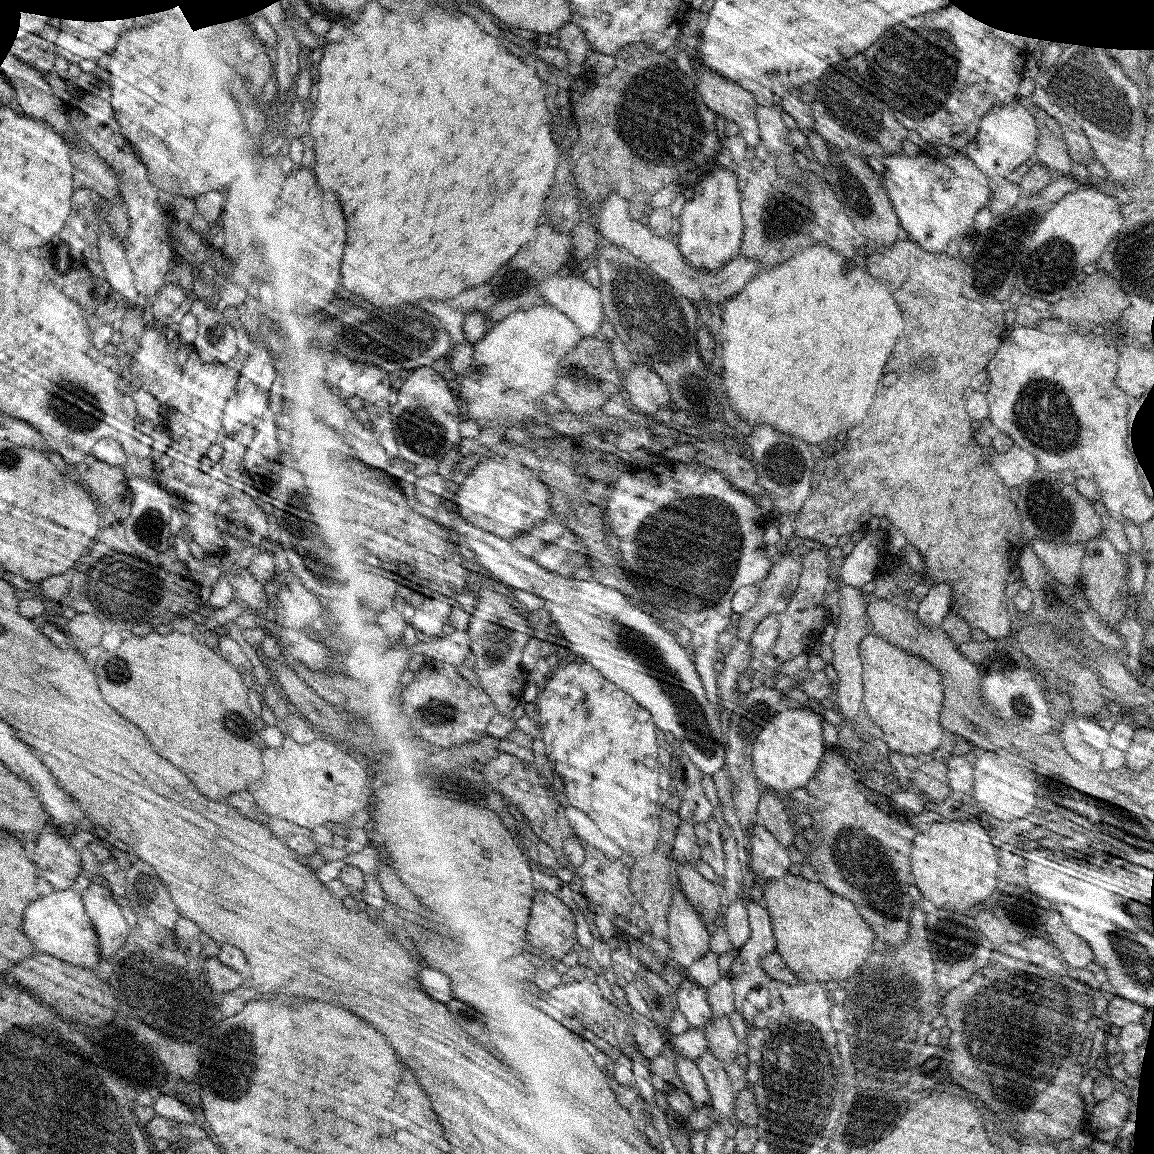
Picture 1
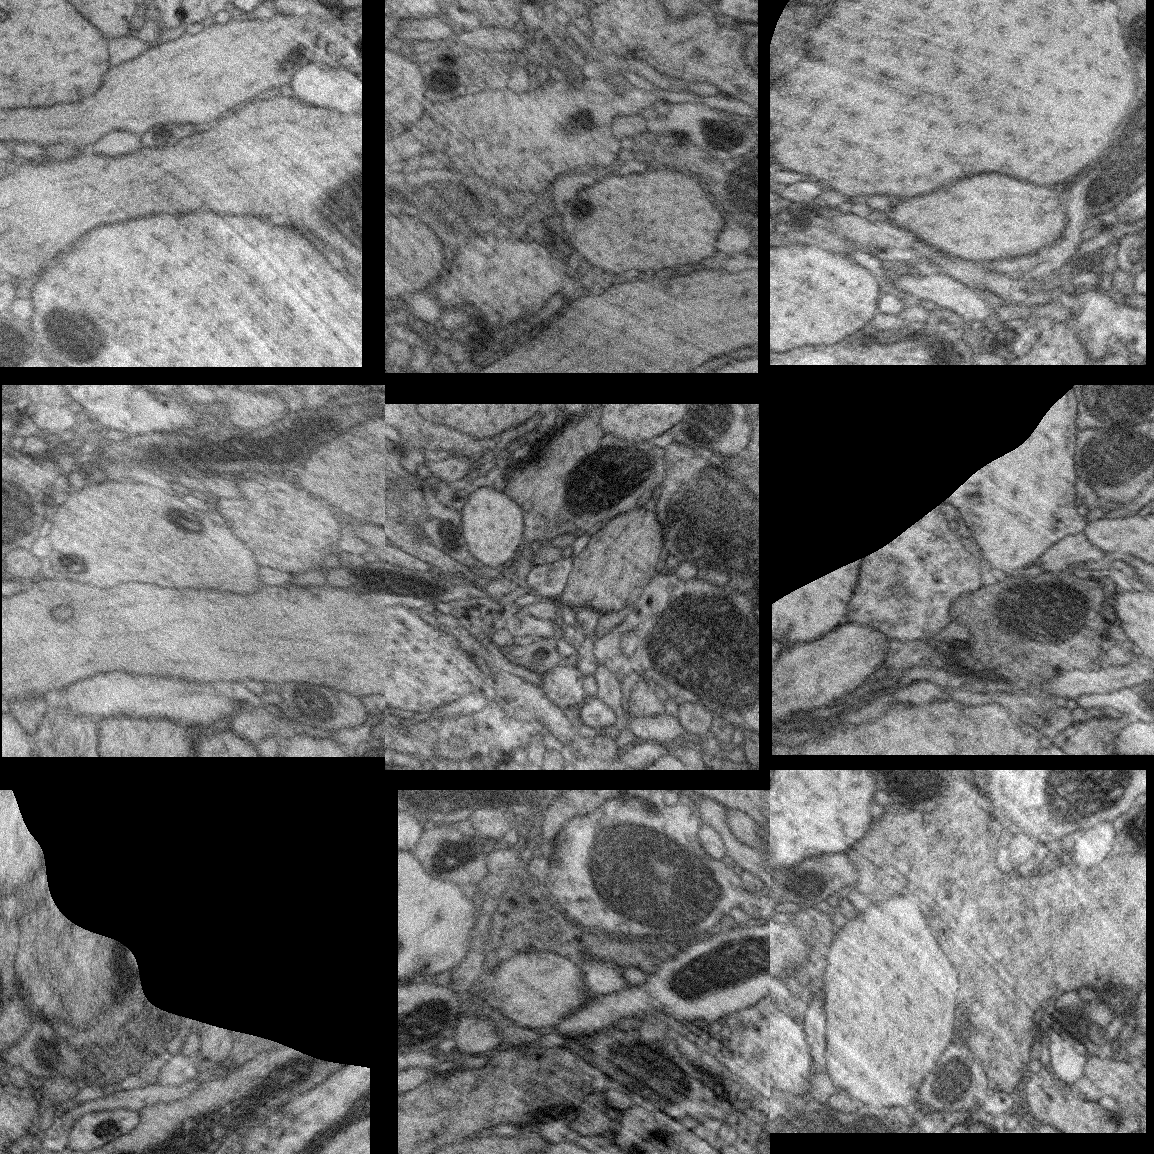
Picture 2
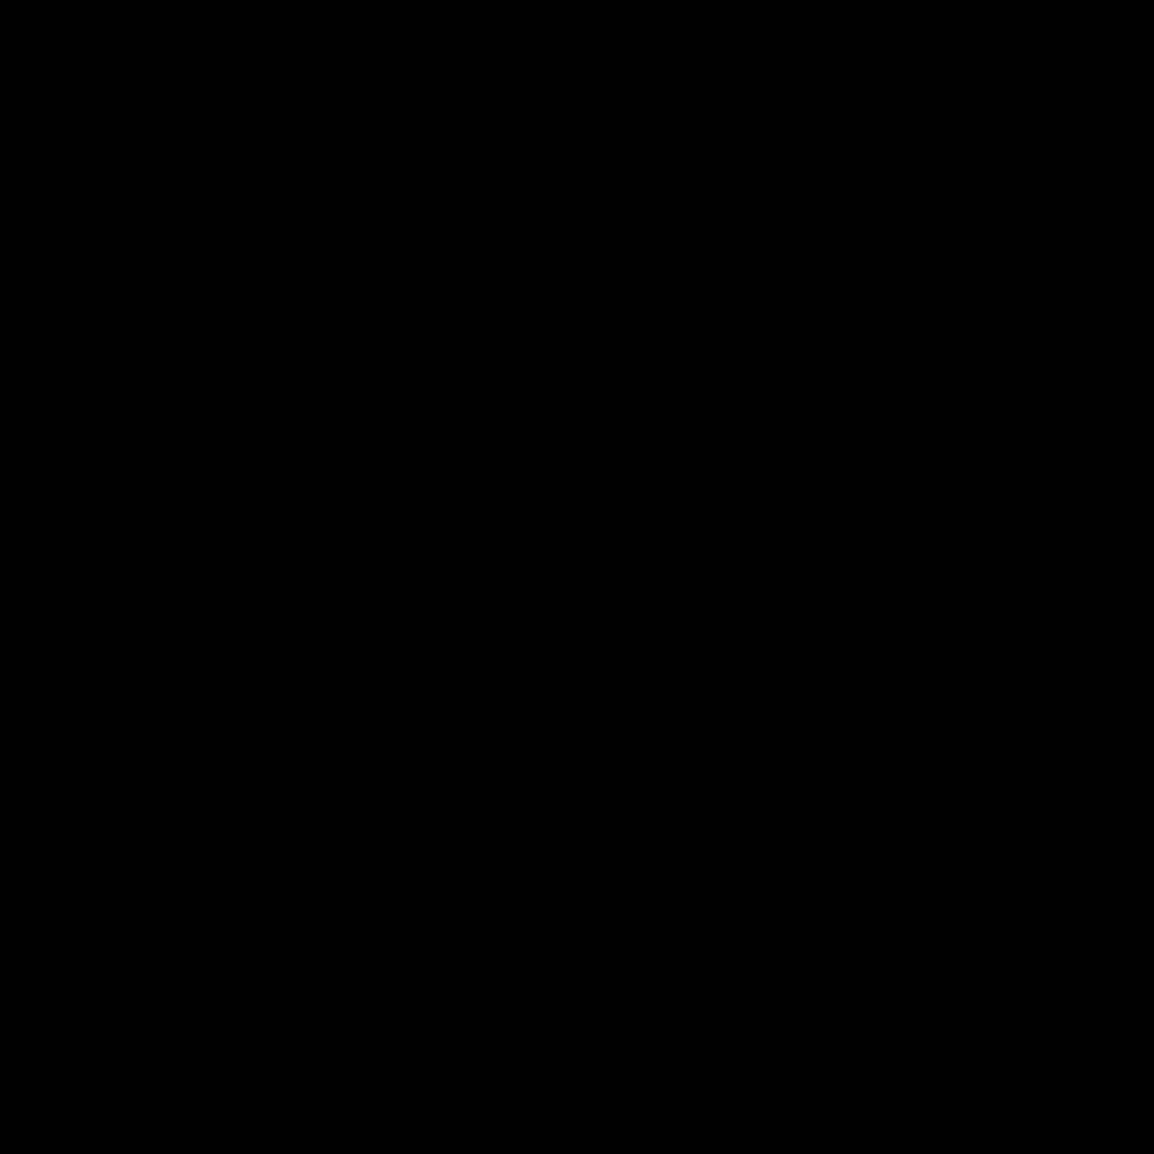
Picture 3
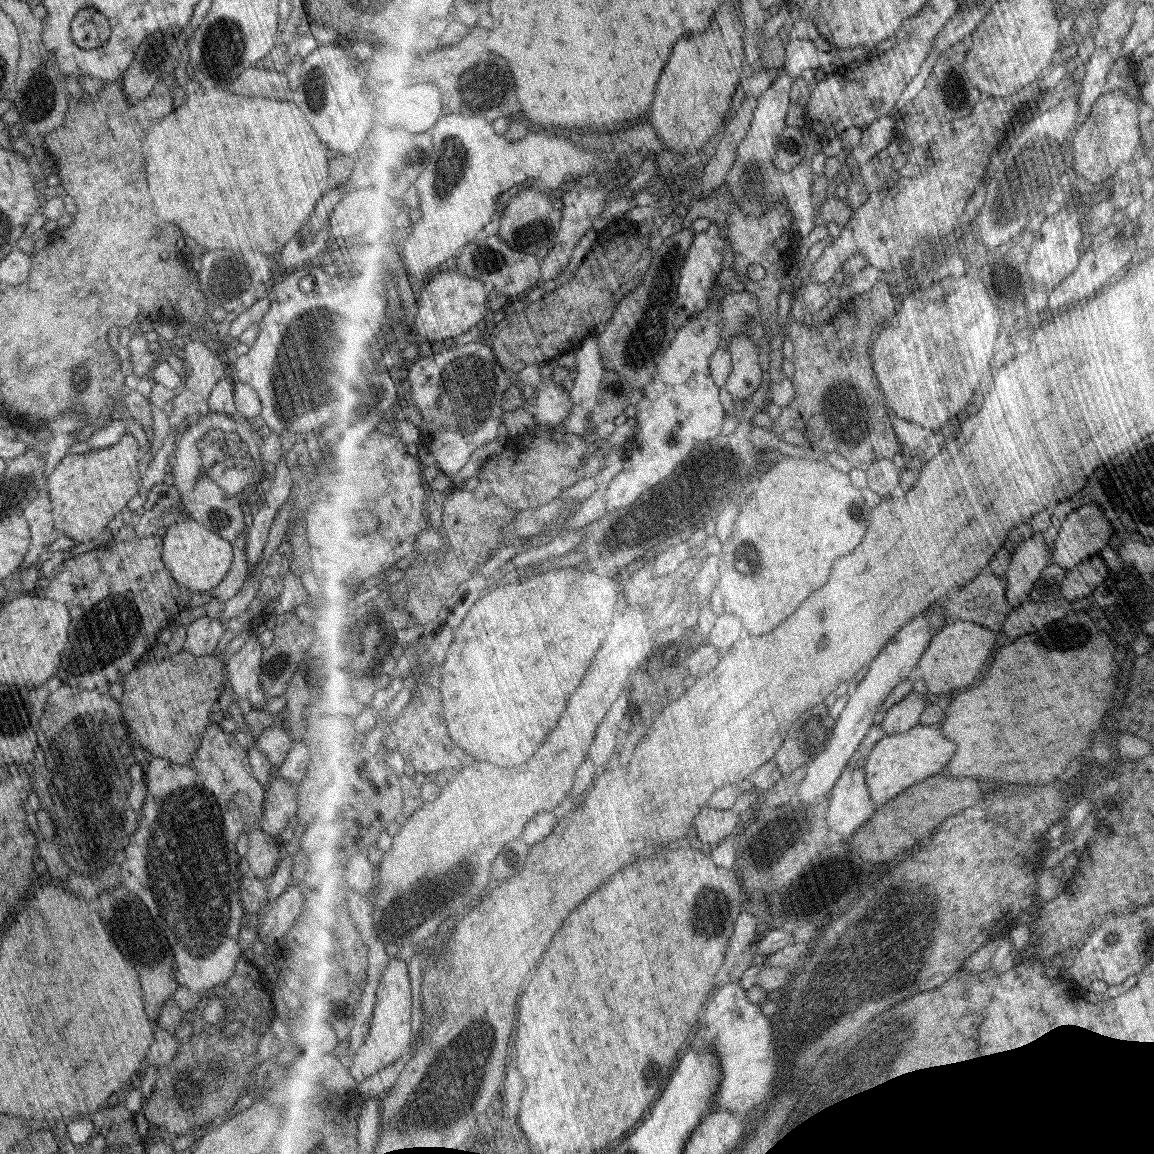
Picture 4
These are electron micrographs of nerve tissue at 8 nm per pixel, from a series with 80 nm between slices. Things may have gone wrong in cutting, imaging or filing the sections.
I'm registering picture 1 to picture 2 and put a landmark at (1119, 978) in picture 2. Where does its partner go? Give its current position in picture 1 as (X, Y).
(935, 572)

